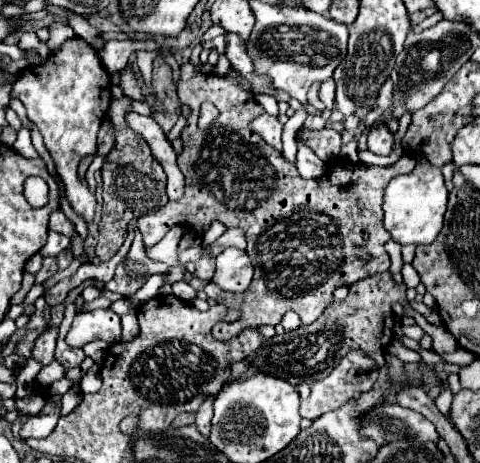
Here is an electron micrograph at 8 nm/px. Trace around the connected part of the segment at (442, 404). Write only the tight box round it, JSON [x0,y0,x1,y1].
[435,387,453,417]

